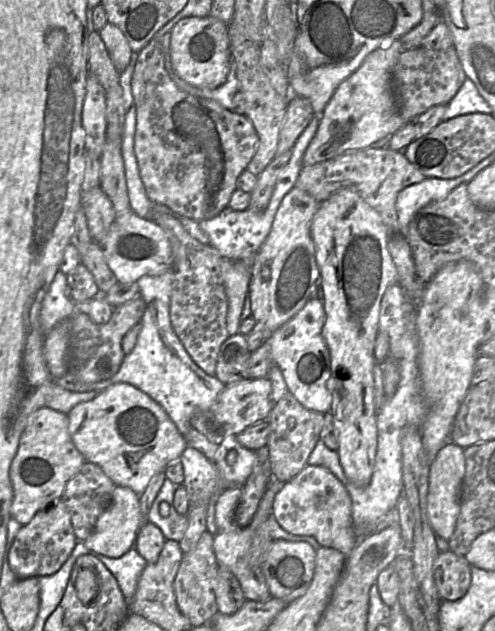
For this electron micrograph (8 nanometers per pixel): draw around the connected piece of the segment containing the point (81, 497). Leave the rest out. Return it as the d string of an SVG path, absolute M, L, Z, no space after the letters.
M85 462L80 470L67 482L62 500L68 508L78 541L84 541L91 535L97 519L111 504L116 486L103 469L92 462Z

